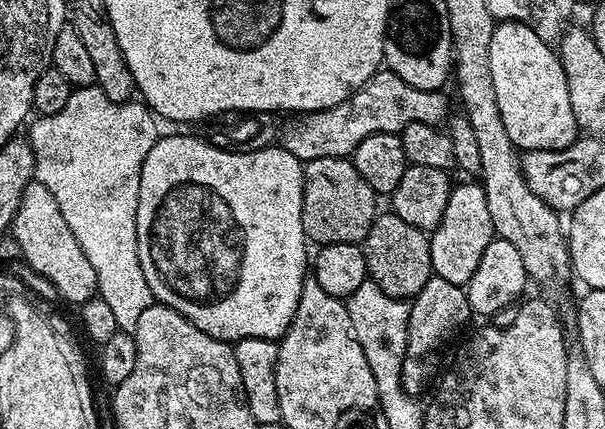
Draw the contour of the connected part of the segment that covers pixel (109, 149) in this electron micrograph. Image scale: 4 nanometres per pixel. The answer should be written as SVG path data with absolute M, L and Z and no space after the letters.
M92 86L89 88L75 88L71 93L69 102L65 102L64 108L57 110L57 114L39 116L32 119L29 124L29 127L31 126L29 139L31 149L35 155L34 179L43 184L45 190L49 190L49 194L53 194L53 198L57 198L57 206L61 206L61 218L65 218L65 222L69 222L69 230L73 230L73 238L77 238L85 258L89 258L89 266L93 266L93 274L97 274L95 286L98 299L103 300L113 309L113 315L117 318L117 326L120 330L138 329L140 327L139 319L146 314L147 307L153 304L149 282L145 282L145 274L141 270L141 258L137 254L137 222L135 221L135 215L137 214L137 198L141 186L141 166L145 162L145 158L149 158L149 150L153 150L155 143L161 139L161 131L159 132L159 128L155 123L157 123L156 117L146 104L142 102L118 104L109 98L105 98L105 94L98 86Z

